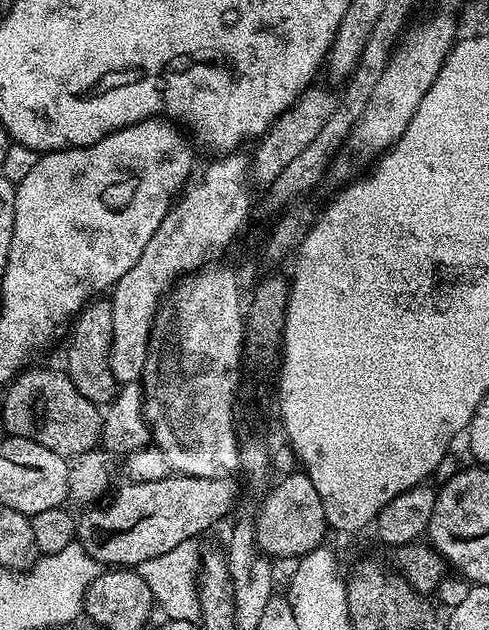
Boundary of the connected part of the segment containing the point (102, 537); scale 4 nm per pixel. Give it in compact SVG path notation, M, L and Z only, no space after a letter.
M175 472L170 478L131 482L116 492L108 506L100 505L99 511L88 509L91 511L78 519L77 540L104 567L138 568L145 560L177 548L177 544L198 539L198 534L221 521L239 498L239 486L233 479L194 478Z

